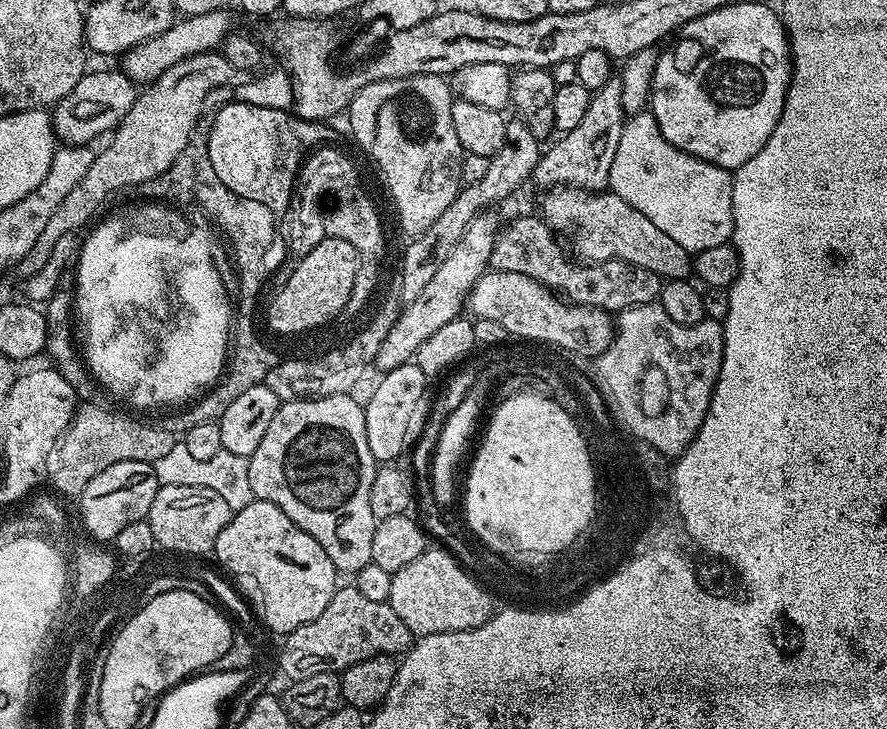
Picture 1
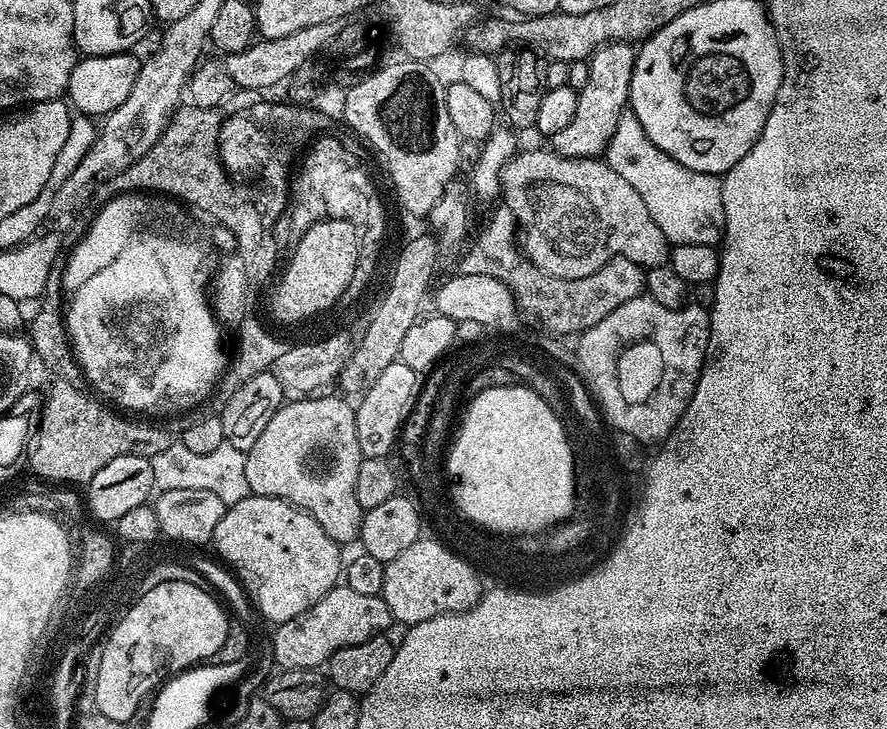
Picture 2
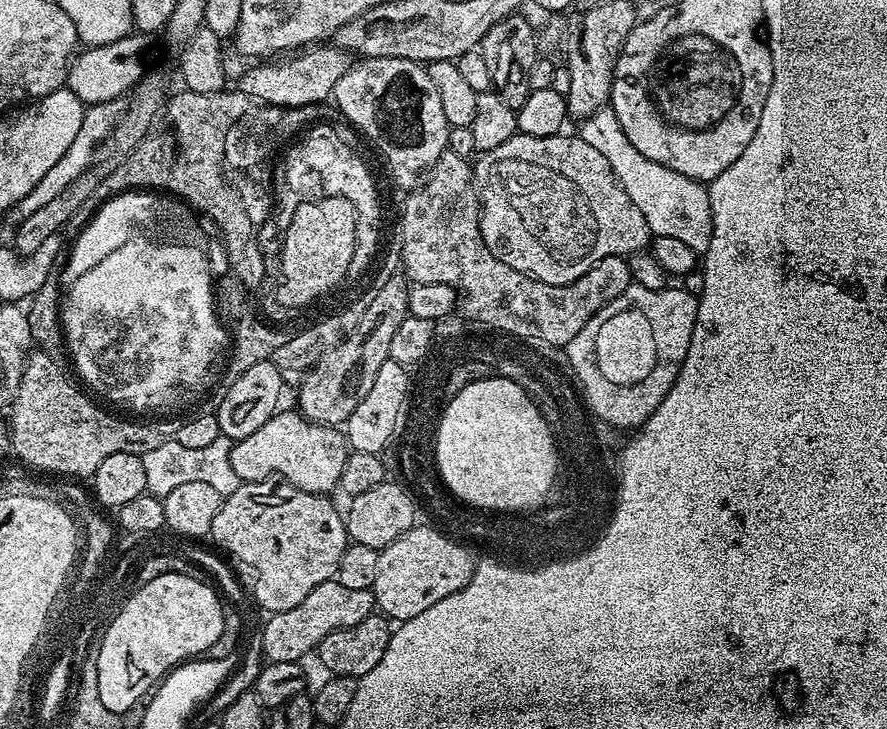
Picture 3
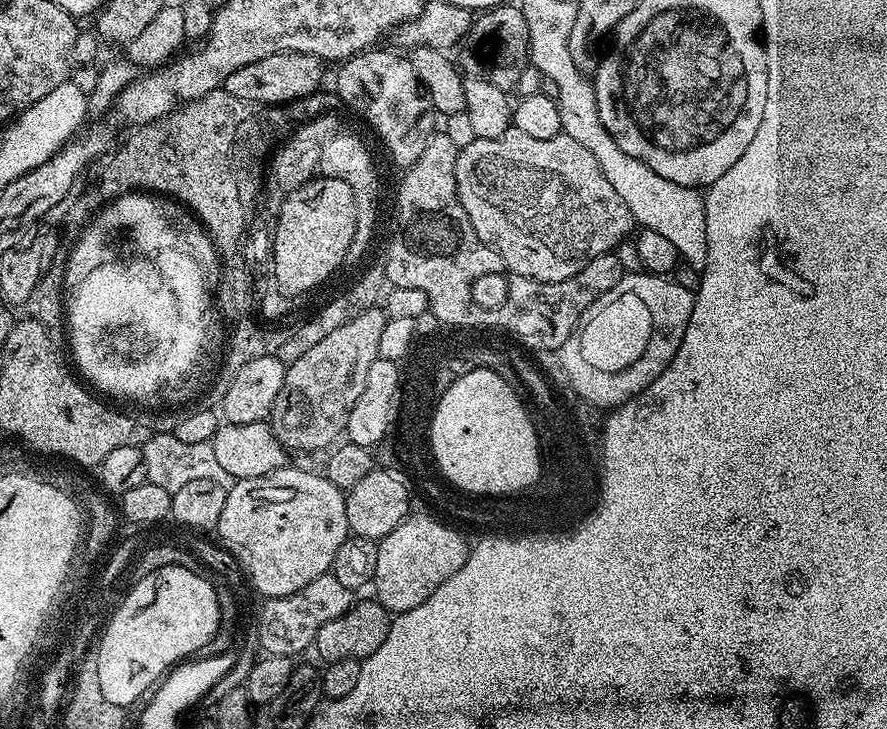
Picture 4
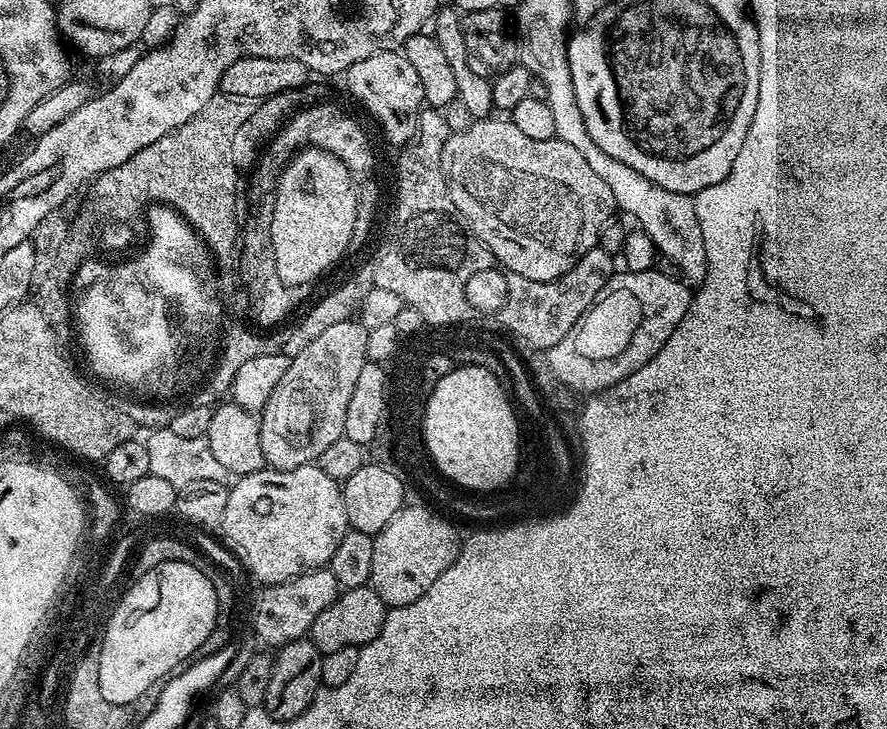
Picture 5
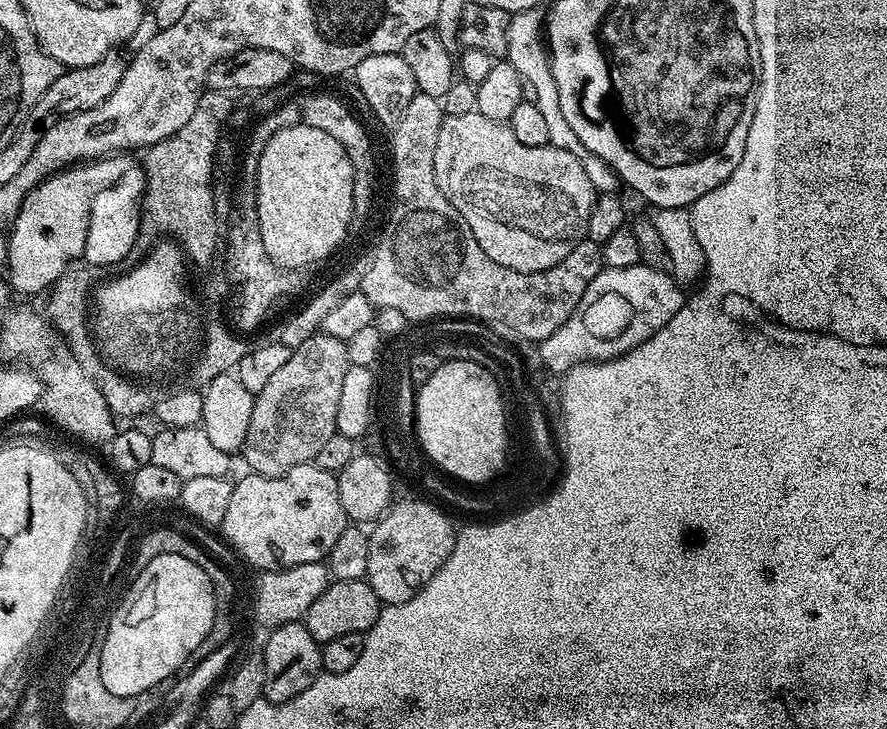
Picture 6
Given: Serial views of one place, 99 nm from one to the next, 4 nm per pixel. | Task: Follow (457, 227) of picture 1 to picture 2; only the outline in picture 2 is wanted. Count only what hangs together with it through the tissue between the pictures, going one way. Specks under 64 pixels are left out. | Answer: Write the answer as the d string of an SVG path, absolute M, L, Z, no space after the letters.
M435 235L416 236L397 254L396 265L392 268L392 281L387 281L381 304L376 306L372 316L363 325L364 333L339 374L339 387L344 387L348 392L356 392L355 394L363 393L374 382L374 378L378 378L378 374L386 370L386 366L398 359L406 330L416 324L424 299L427 296L429 299L430 289L433 287L432 275L436 272L436 259L440 256L439 247L441 245Z

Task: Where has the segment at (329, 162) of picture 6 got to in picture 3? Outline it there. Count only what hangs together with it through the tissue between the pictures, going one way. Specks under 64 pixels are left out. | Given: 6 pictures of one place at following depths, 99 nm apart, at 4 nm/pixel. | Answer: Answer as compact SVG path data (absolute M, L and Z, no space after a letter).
M322 196L318 200L306 202L294 211L293 221L285 230L283 238L289 244L282 248L280 256L284 260L283 298L286 302L302 302L304 297L313 297L316 292L324 292L324 287L355 258L355 208L346 198Z

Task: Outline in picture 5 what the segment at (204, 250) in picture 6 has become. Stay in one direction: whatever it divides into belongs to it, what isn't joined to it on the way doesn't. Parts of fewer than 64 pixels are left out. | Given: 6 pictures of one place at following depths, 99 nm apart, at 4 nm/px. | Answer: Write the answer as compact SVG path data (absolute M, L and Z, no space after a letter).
M217 94L190 118L182 126L170 130L158 142L150 142L134 158L126 158L122 166L114 166L114 170L106 170L96 178L100 181L100 192L128 192L128 200L150 200L151 204L165 204L171 208L177 204L181 211L204 232L208 240L211 240L216 253L220 258L220 264L227 267L234 266L233 251L233 224L232 224L232 162L228 160L228 148L232 148L232 135L238 131L238 126L254 114L257 106L254 98L234 98Z

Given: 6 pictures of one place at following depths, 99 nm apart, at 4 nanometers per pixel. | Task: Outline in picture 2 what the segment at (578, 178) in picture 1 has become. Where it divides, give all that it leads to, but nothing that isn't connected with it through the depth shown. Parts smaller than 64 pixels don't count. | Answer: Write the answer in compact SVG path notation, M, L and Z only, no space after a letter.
M628 42L603 44L592 53L587 61L589 78L586 86L578 91L578 110L574 110L574 118L566 125L566 130L551 136L551 151L570 158L600 158L607 153L610 138L614 138L614 130L618 130L618 118L628 108L636 53L637 49Z

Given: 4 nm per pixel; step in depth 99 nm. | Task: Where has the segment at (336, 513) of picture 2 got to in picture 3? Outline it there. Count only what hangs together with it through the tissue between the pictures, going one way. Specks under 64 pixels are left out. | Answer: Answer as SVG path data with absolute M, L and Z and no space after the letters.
M277 411L276 415L270 418L270 422L266 422L266 426L261 426L259 430L254 430L254 434L249 434L248 437L233 443L230 450L230 464L234 468L234 473L242 482L279 478L289 480L291 484L307 492L331 493L331 488L335 489L339 485L342 466L346 464L350 451L347 435L339 427L331 424L313 424L311 420L300 415L299 411L284 411Z

